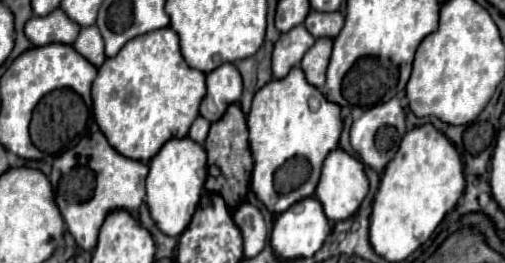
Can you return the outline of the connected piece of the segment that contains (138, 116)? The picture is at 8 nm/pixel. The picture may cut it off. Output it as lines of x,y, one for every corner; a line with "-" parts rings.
162,27
130,39
118,51
118,55
108,57
100,65
98,77
92,83
92,101
94,101
92,111
98,127
118,153
148,163
168,139
188,135
192,121
198,117
198,107
204,95
206,95
206,75
186,65
178,45
178,33
174,33
172,27

